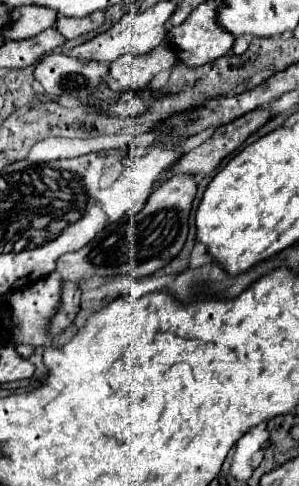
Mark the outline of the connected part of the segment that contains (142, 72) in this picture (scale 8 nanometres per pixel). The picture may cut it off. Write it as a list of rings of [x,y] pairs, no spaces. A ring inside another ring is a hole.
[[[159,46],[149,54],[143,56],[131,56],[125,54],[121,58],[117,58],[111,64],[109,70],[109,78],[107,84],[111,90],[119,90],[119,92],[127,92],[127,90],[143,90],[149,86],[149,82],[163,70],[171,70],[177,64],[177,54],[173,48],[167,46]]]

